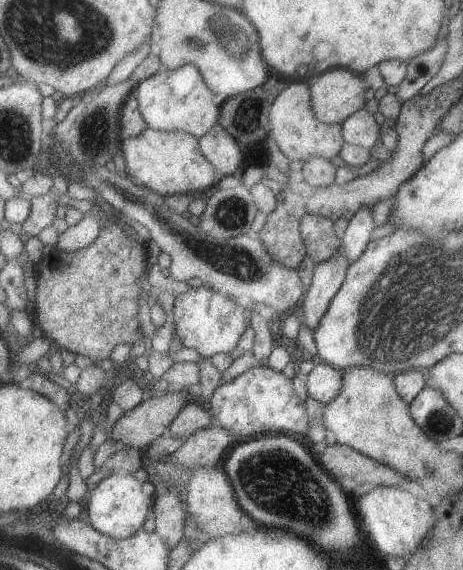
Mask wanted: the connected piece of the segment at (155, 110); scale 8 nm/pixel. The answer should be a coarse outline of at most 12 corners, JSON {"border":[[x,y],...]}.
{"border":[[198,65],[164,68],[123,108],[123,138],[150,127],[205,137],[222,105]]}

